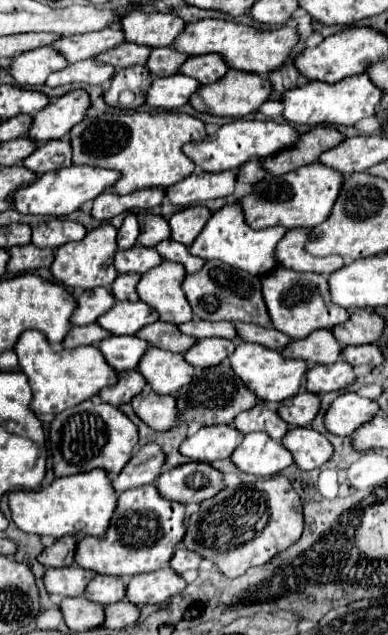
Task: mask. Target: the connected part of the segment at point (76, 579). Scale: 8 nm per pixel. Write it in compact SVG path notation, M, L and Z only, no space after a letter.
M79 565L71 567L59 567L59 569L47 569L45 571L45 587L51 595L63 595L63 597L79 597L85 593L85 587L97 573L83 569Z

